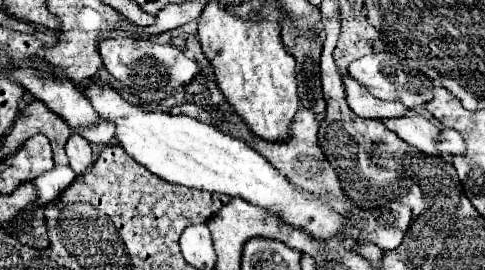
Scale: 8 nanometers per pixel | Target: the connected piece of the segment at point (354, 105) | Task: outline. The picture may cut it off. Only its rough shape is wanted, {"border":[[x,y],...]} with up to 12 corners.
{"border":[[340,72],[350,108],[362,118],[406,116],[398,100],[380,100]]}

